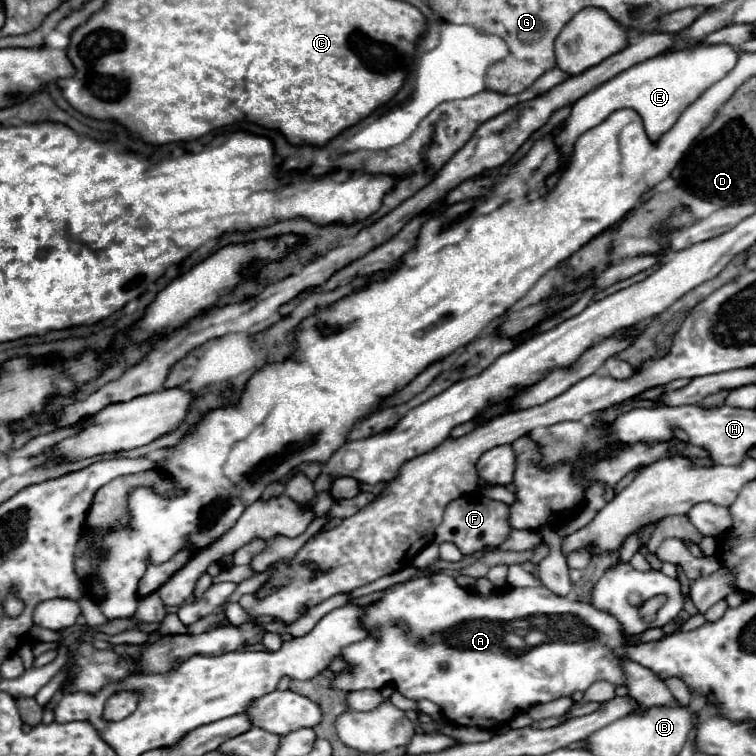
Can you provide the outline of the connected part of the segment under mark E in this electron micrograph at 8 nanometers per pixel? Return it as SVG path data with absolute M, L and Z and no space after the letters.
M721 44L721 46L695 46L689 50L669 52L655 58L649 58L641 64L635 64L633 68L617 74L613 80L607 80L593 92L585 94L573 104L571 116L563 122L561 132L555 136L557 146L561 148L563 156L569 156L573 142L587 132L589 128L601 124L611 112L619 108L633 108L643 116L647 136L655 142L661 134L665 134L675 122L677 116L693 102L709 84L721 80L725 72L733 68L737 62L737 50L733 46Z

